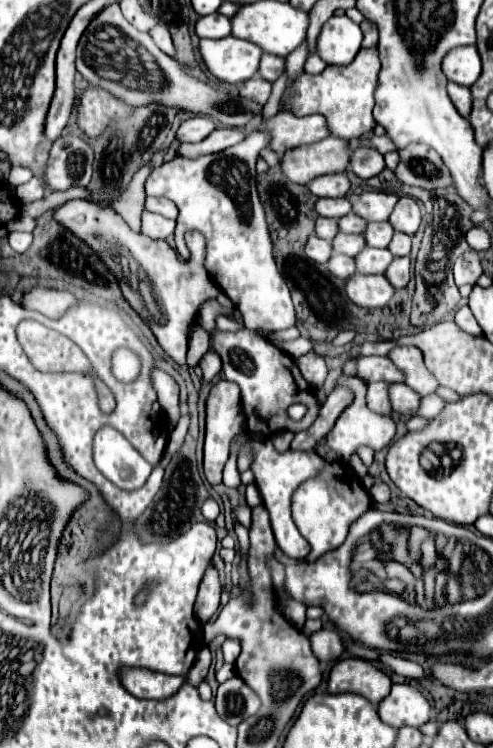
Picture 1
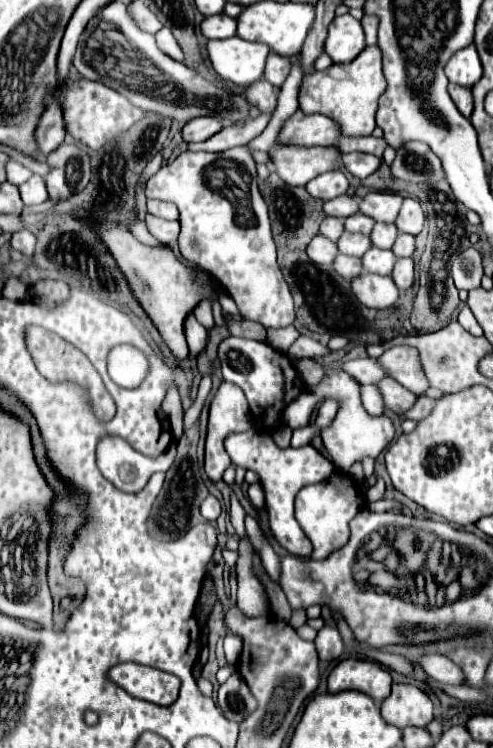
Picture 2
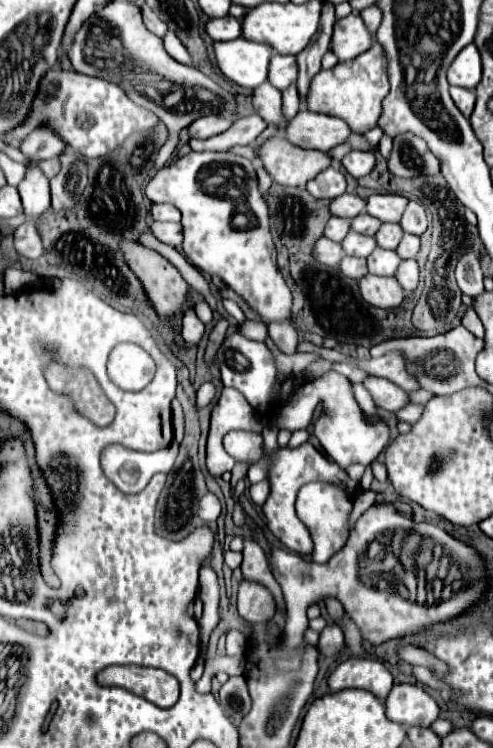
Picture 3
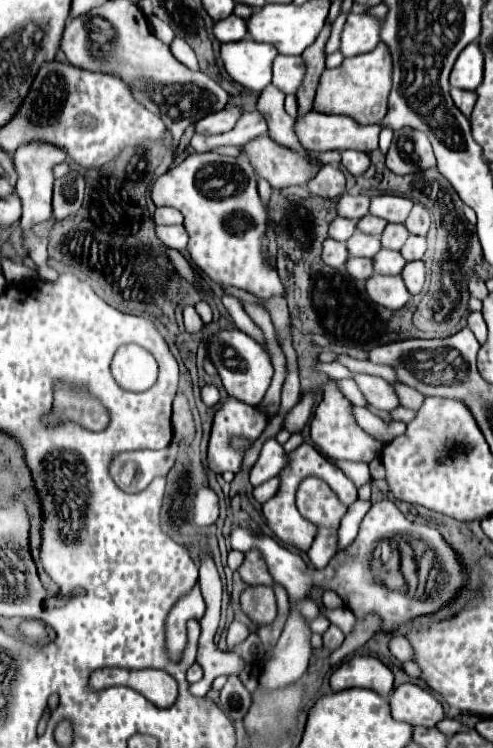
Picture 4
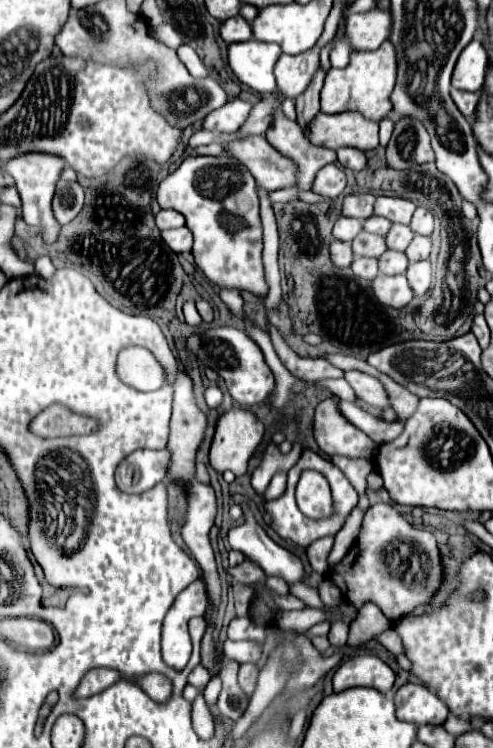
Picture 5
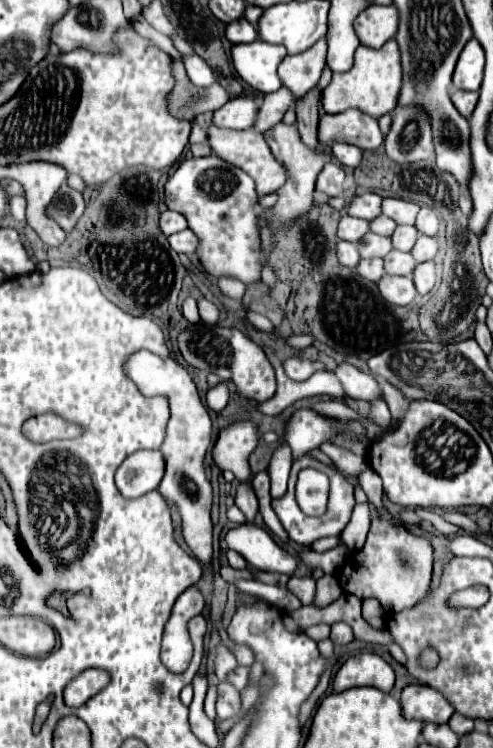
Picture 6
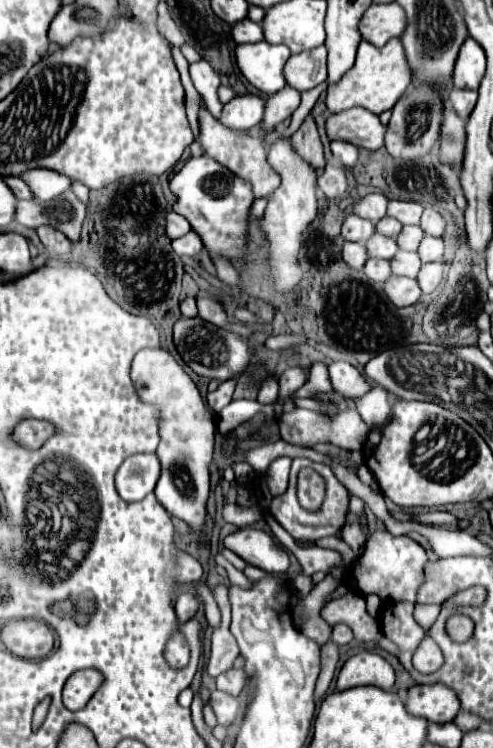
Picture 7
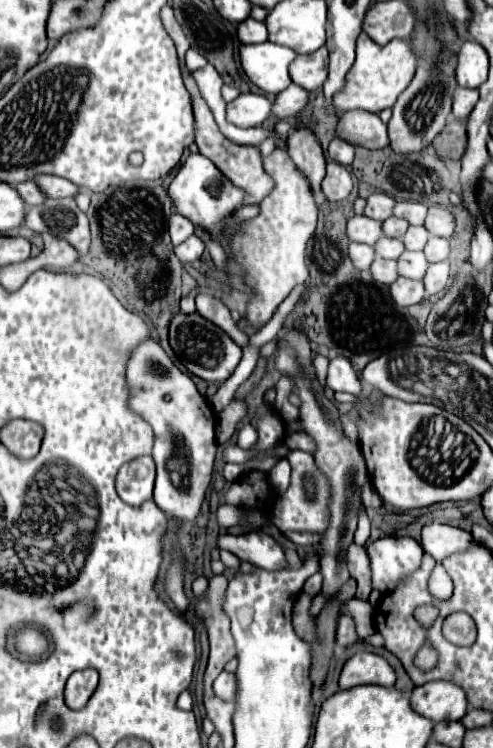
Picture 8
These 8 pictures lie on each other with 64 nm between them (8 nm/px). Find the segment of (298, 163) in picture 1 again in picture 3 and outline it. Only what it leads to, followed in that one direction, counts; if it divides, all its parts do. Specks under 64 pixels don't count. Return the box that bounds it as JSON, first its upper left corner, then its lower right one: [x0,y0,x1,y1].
[256,136,332,188]

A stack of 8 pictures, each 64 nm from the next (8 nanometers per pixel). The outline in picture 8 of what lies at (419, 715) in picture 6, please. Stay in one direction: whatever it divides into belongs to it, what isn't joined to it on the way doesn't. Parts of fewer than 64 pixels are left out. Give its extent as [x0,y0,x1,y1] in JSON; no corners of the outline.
[410,680,468,722]

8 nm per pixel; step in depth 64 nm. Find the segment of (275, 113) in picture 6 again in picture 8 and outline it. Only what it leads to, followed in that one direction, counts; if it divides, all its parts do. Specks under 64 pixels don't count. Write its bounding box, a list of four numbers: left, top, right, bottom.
[272,84,308,120]

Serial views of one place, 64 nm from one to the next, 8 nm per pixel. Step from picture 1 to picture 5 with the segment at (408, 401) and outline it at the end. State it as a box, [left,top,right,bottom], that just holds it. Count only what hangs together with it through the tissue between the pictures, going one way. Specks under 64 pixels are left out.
[344,370,390,410]

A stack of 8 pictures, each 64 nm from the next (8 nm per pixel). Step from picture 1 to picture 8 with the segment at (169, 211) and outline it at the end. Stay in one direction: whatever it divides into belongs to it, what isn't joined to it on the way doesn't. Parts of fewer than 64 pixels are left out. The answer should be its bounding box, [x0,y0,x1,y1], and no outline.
[170,214,194,244]

